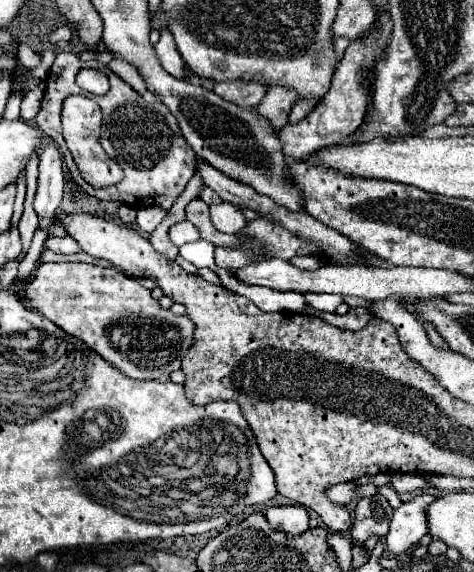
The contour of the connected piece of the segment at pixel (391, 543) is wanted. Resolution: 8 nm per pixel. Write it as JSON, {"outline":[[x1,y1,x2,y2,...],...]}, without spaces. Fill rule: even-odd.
{"outline":[[423,492,417,494,413,500,401,504,391,518,389,534,385,536,387,550,391,554,403,554,413,544,417,544,427,532,427,506,435,500,433,494]]}

